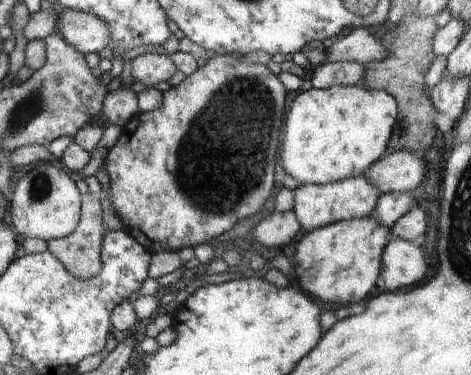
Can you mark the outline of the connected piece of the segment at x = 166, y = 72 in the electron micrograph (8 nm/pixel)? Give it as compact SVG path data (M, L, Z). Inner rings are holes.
M143 54L132 62L132 75L134 81L141 81L148 85L147 89L153 88L155 83L169 81L177 73L175 63L167 55Z

